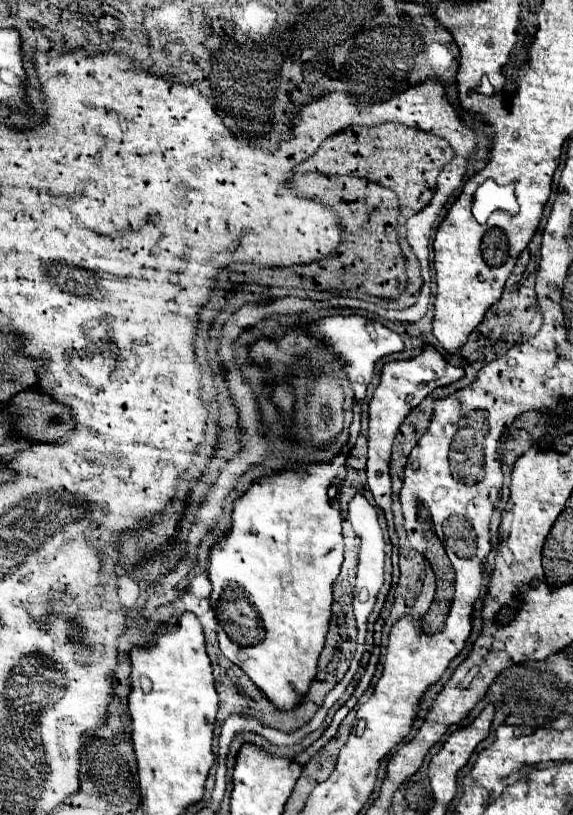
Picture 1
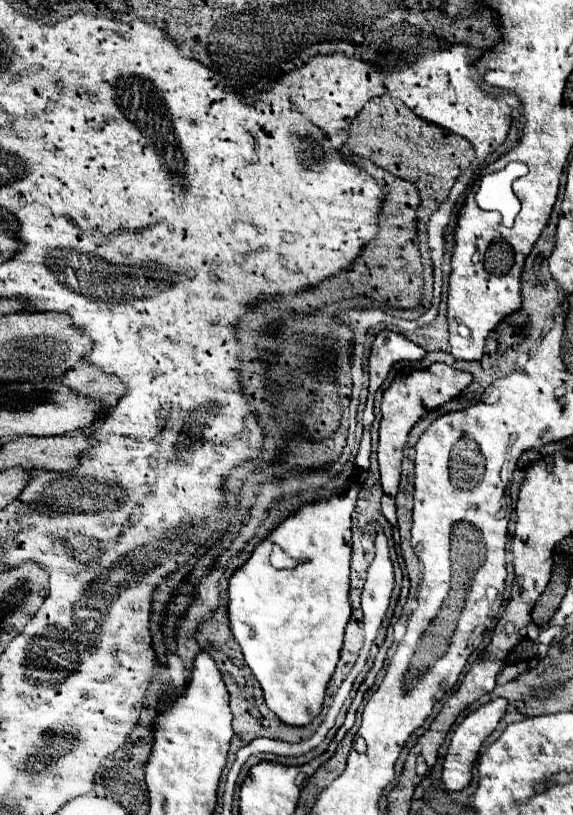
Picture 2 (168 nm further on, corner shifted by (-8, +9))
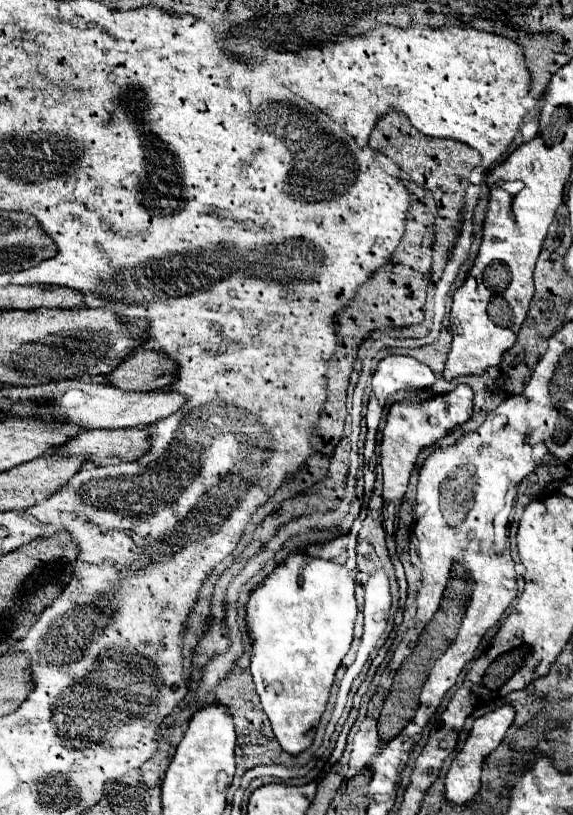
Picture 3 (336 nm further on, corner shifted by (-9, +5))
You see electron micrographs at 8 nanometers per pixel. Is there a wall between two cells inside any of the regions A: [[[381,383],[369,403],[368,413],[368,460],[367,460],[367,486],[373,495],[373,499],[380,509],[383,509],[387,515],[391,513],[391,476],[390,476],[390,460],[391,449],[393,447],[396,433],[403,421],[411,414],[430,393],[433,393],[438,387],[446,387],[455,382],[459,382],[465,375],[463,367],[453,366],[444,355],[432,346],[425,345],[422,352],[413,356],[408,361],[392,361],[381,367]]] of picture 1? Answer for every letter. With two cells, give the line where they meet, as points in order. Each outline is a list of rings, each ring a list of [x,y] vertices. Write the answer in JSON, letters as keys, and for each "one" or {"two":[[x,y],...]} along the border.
{"A":"one"}

